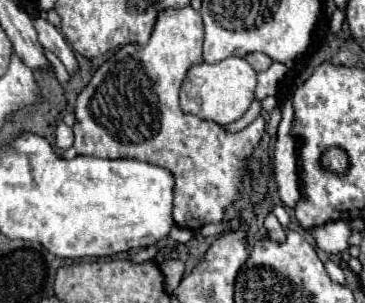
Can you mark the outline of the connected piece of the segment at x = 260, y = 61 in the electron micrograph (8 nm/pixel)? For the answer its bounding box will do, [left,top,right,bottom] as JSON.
[245,52,273,72]

